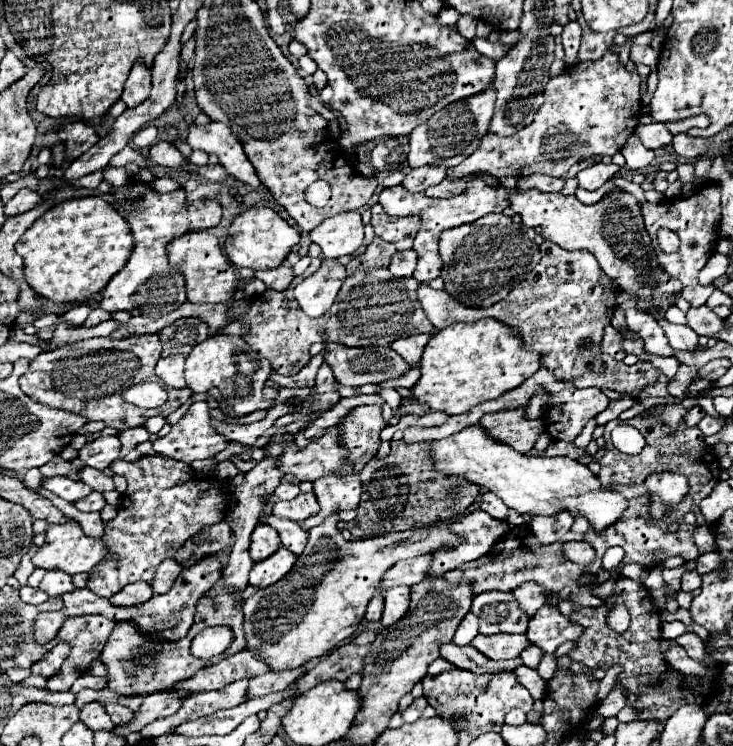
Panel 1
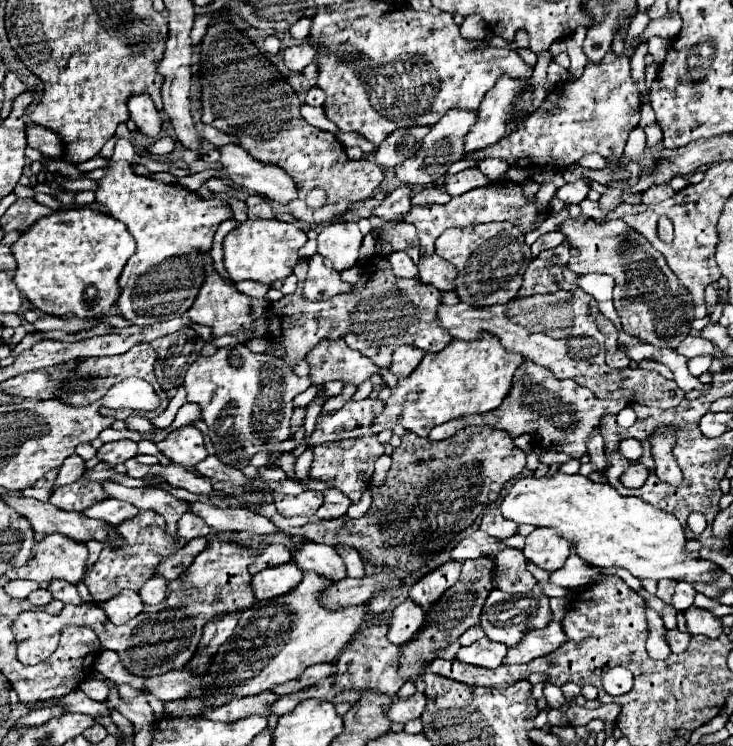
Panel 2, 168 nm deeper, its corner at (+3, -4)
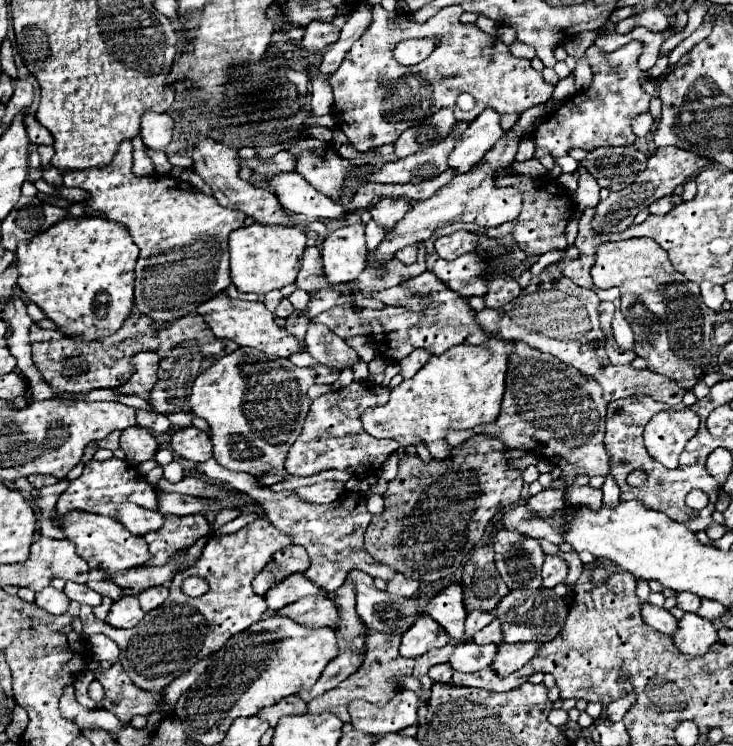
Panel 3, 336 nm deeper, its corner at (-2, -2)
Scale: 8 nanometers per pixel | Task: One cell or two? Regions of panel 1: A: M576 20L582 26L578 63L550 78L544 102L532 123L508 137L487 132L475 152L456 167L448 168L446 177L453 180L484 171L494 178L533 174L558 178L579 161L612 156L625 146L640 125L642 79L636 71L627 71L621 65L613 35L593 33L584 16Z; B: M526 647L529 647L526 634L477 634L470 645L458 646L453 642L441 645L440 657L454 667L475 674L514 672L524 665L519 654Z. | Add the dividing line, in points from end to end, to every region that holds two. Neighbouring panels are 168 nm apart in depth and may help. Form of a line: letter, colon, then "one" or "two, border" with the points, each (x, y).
A: two, border (615, 49), (608, 50), (596, 60), (582, 60), (578, 62)
B: two, border (470, 645), (489, 659), (500, 660), (519, 657)

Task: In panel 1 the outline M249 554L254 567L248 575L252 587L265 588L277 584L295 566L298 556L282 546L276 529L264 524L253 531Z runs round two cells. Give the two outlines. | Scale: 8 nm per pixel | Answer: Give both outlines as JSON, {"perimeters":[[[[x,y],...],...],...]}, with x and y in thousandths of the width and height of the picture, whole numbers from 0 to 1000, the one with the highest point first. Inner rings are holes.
{"perimeters":[[[[353,702],[344,714],[340,743],[344,752],[351,755],[372,745],[383,732],[385,727],[378,710]]],[[[383,732],[372,745],[356,753],[347,755],[338,771],[338,782],[344,787],[362,788],[378,783],[394,764],[402,759],[407,745]]]]}

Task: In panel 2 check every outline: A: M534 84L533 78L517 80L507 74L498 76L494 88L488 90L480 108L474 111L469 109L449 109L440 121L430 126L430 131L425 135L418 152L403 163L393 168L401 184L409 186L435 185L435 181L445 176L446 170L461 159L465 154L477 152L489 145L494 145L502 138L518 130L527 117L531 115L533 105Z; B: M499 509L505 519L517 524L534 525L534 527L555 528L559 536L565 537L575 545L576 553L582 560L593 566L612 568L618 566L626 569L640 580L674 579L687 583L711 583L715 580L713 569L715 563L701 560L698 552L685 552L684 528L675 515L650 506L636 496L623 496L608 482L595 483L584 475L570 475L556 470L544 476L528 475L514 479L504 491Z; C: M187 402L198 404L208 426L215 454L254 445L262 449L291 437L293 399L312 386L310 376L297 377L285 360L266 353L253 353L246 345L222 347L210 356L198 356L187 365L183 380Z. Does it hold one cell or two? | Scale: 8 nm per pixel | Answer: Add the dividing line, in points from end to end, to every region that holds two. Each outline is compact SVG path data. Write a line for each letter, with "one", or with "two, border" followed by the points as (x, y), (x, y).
A: two, border (477, 110), (477, 120), (464, 137), (465, 153)
B: one
C: one

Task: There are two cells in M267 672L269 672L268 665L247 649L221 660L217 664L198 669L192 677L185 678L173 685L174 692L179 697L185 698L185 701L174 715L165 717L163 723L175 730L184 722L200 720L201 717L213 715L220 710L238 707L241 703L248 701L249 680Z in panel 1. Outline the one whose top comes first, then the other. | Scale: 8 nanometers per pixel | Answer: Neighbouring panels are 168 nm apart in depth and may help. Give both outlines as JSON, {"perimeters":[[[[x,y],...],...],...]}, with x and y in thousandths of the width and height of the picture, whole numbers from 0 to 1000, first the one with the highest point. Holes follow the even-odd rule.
{"perimeters":[[[[333,870],[296,890],[270,897],[262,908],[243,913],[236,922],[244,934],[255,936],[263,930],[304,924],[327,910],[341,912],[364,901],[366,891],[352,883],[348,875]]],[[[327,910],[304,924],[263,930],[252,936],[247,949],[237,958],[225,961],[222,969],[239,979],[251,968],[273,965],[274,961],[291,958],[300,952],[325,948],[329,942],[338,940],[338,928],[340,912]]]]}

